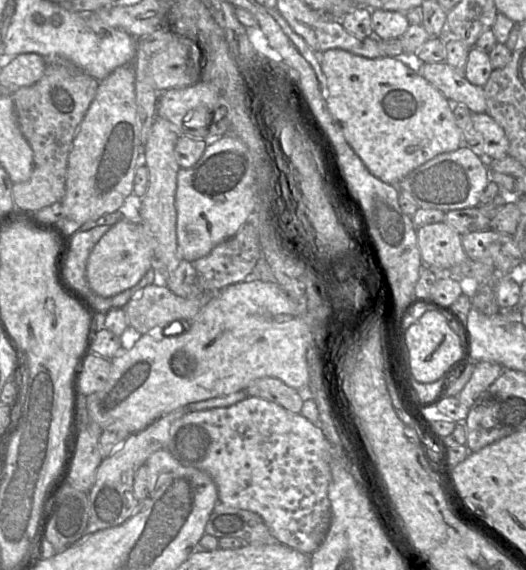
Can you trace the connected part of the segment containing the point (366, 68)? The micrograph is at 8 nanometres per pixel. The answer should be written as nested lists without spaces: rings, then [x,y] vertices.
[[[330,49],[319,55],[321,69],[326,77],[326,103],[328,110],[333,119],[341,127],[346,141],[361,159],[367,170],[382,182],[389,185],[397,185],[410,172],[433,159],[435,156],[442,153],[454,152],[463,146],[462,133],[457,127],[452,113],[453,104],[417,72],[417,64],[419,64],[419,62],[390,56],[366,58],[341,49]]]

